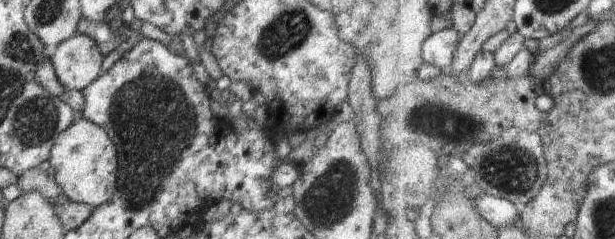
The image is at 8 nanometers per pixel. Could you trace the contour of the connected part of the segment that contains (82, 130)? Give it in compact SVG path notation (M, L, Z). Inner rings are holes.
M80 117L58 134L51 149L49 161L54 167L56 183L70 202L89 205L92 209L110 202L118 186L117 155L113 141L105 128Z

